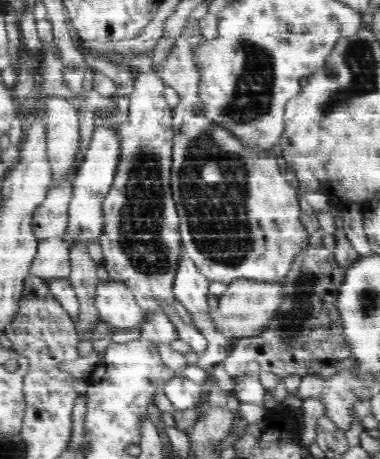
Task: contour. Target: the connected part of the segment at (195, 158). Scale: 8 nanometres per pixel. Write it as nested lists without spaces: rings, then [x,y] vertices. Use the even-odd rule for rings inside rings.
[[[193,19],[184,27],[181,37],[174,44],[173,51],[169,52],[166,56],[166,63],[164,66],[164,77],[166,84],[173,87],[179,95],[178,106],[173,111],[172,129],[174,130],[173,144],[172,144],[172,165],[171,165],[171,190],[173,199],[175,200],[175,206],[177,214],[179,215],[180,225],[179,232],[182,239],[183,250],[189,259],[196,264],[196,269],[208,278],[210,281],[220,281],[229,284],[232,281],[238,279],[251,279],[258,282],[280,282],[283,277],[286,277],[288,271],[290,271],[290,265],[294,263],[294,253],[298,253],[300,249],[306,249],[308,245],[309,234],[306,233],[306,229],[302,227],[300,223],[300,206],[299,198],[297,197],[297,190],[295,190],[290,183],[286,180],[286,177],[280,172],[278,166],[278,155],[274,149],[270,150],[254,150],[248,149],[248,146],[240,143],[238,138],[233,137],[232,133],[228,133],[228,130],[218,127],[216,123],[213,123],[207,117],[202,117],[203,109],[202,100],[200,100],[200,70],[196,65],[196,58],[194,58],[193,49],[197,45],[205,45],[205,38],[203,37],[200,29],[200,24]]]

